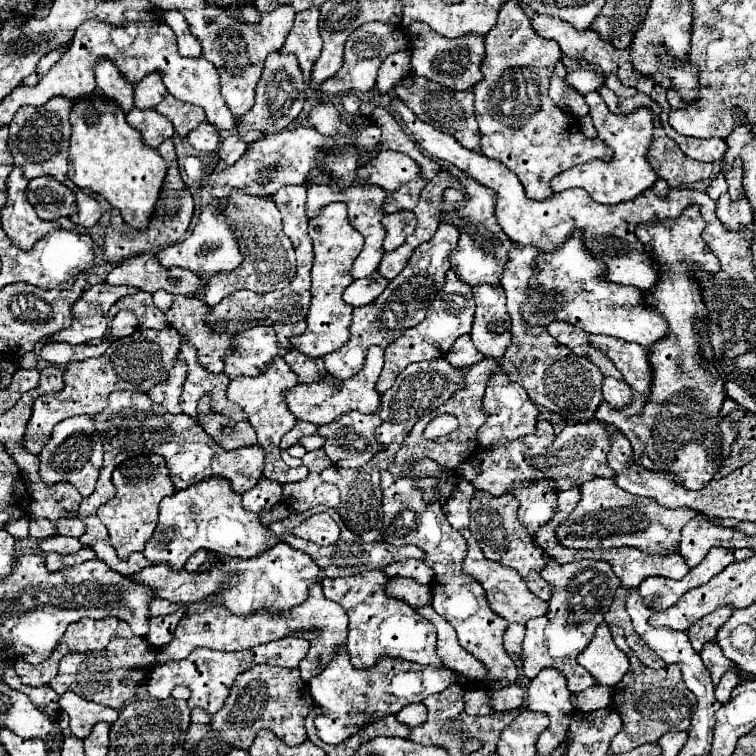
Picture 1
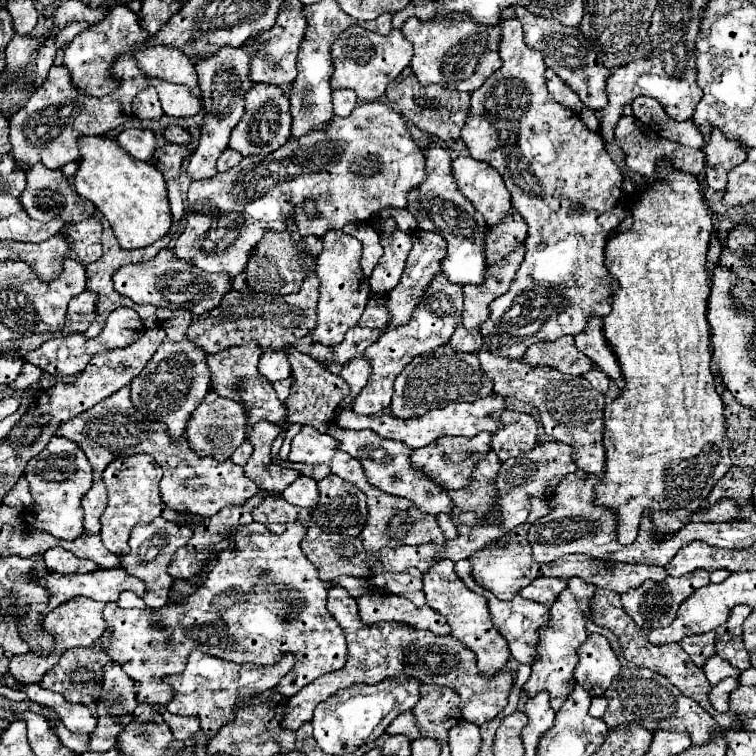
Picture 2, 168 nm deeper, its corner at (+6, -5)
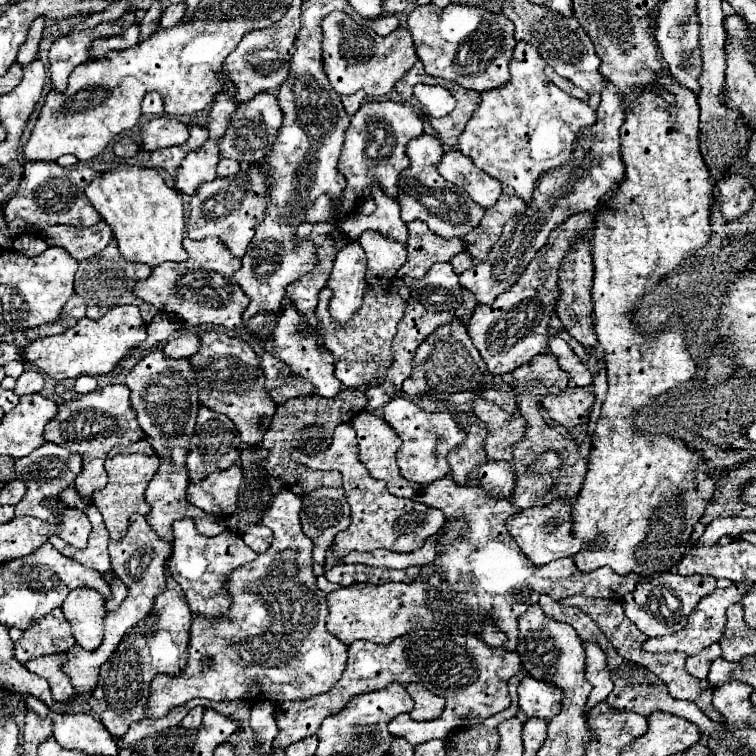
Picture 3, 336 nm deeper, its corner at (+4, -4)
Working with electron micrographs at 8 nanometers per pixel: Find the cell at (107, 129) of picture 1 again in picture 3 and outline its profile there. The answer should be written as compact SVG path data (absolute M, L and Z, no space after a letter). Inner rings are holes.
M116 164L102 172L86 188L86 198L100 212L106 224L110 224L114 238L118 240L120 254L132 262L144 262L150 268L172 260L182 262L188 254L182 248L184 240L184 212L182 200L174 188L170 188L158 170L140 168L132 164Z

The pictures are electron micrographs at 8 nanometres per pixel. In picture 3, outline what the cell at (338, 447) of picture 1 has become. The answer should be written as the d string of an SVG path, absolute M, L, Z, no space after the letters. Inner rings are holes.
M368 414L368 418L356 416L352 426L358 436L360 456L362 460L368 460L370 476L384 480L390 494L394 496L410 498L442 510L444 516L452 520L452 526L450 532L442 536L440 556L434 560L434 564L424 566L412 584L392 582L390 592L388 584L352 584L326 596L330 610L326 626L344 644L350 644L352 640L388 644L396 636L418 628L470 636L478 634L482 620L490 616L508 636L504 648L514 650L518 640L516 618L526 612L528 606L536 604L540 594L550 594L556 600L574 594L596 598L616 596L616 600L622 600L642 580L642 576L636 574L620 576L610 568L580 572L572 558L560 558L544 566L534 566L506 530L506 520L522 510L514 506L512 500L490 498L484 490L458 486L454 484L454 480L448 480L448 476L436 480L434 484L408 482L396 468L400 436L396 436L396 432L384 422L384 418L378 418L374 414ZM462 540L468 540L468 544L456 544Z

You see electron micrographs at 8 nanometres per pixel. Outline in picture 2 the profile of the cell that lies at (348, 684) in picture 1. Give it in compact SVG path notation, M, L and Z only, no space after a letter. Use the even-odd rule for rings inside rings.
M388 679L378 685L354 685L334 693L314 711L312 725L318 747L332 755L350 755L360 745L376 741L400 713L414 709L418 703L418 687L420 683L416 681L416 689L394 689L394 679Z

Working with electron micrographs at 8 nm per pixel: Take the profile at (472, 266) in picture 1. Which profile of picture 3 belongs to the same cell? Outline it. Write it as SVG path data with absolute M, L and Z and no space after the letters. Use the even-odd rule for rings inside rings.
M422 134L408 142L406 154L410 158L410 168L400 172L400 180L398 180L398 202L402 206L402 220L404 222L420 220L428 224L428 228L442 238L464 240L464 236L480 224L484 216L484 208L472 202L472 198L462 188L440 176L438 164L444 154L440 140L436 136Z

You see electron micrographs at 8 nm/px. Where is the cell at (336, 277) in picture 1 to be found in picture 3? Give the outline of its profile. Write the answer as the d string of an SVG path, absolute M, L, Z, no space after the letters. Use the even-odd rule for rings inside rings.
M358 242L346 244L334 260L326 286L332 290L328 312L336 324L344 326L360 310L366 284L366 256Z

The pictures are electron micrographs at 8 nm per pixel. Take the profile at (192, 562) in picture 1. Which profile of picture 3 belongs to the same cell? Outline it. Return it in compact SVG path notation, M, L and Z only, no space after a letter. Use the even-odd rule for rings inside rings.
M190 518L176 520L172 524L174 530L174 542L172 542L172 556L168 560L168 572L172 578L182 586L190 610L194 614L204 614L208 618L220 616L228 610L228 598L224 592L224 578L238 566L244 566L252 560L256 560L256 552L244 544L242 536L238 532L224 530L218 536L202 536L196 532L194 522Z

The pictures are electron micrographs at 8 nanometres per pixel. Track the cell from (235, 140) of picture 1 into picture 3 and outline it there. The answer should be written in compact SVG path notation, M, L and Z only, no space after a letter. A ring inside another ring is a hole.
M220 158L218 162L218 178L224 178L224 176L232 176L240 170L240 162L236 160L230 160L230 158Z

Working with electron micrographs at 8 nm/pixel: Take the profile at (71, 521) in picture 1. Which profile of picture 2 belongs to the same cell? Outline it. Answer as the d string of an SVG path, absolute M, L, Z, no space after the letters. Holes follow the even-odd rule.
M52 437L50 443L28 461L24 477L30 483L30 493L34 499L32 513L22 513L24 521L30 525L58 537L58 539L76 539L82 535L82 507L80 499L90 489L92 481L92 467L86 461L86 455L78 445L72 445L72 441L66 441L62 437Z

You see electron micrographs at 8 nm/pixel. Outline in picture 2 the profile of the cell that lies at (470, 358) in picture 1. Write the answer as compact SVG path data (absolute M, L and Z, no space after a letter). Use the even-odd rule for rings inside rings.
M462 321L456 325L456 331L450 339L450 345L454 345L454 349L462 349L462 351L478 351L482 347L482 335L478 329L466 329L462 325Z

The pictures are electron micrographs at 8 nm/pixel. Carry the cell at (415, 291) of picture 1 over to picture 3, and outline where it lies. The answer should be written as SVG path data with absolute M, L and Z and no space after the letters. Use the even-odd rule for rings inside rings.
M410 222L408 224L408 260L406 264L396 272L394 284L398 288L398 294L402 294L404 300L410 300L410 286L412 282L426 276L426 272L436 262L450 262L452 256L462 252L462 240L452 238L444 240L430 232L430 228L422 222Z

